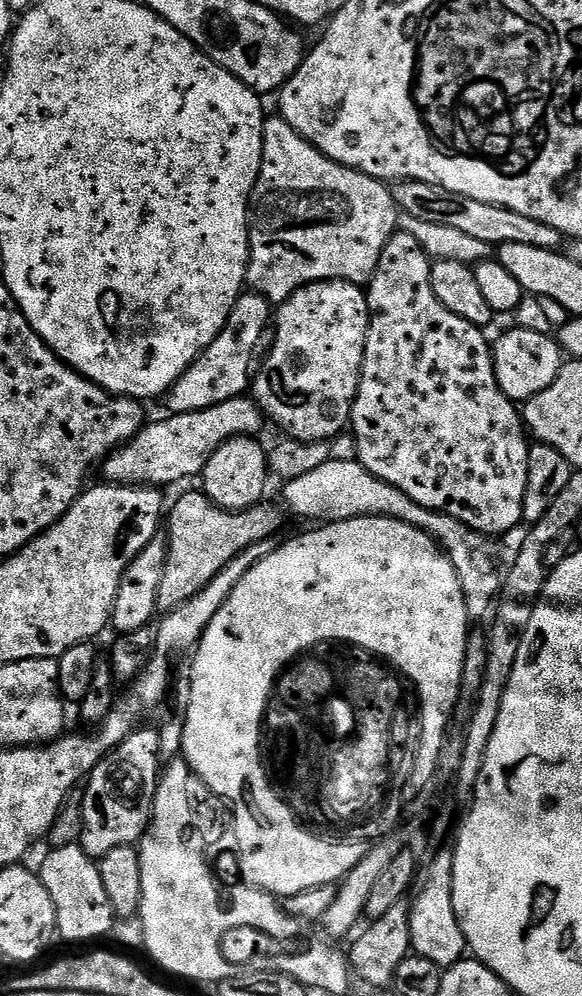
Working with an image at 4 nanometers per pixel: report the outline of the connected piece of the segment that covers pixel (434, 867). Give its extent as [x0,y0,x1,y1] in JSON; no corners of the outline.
[410,851,466,970]

